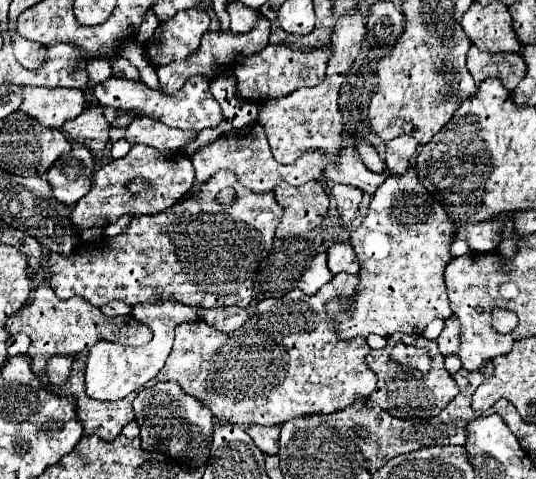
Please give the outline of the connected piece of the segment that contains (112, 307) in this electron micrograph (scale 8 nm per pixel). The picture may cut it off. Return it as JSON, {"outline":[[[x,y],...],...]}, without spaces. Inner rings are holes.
{"outline":[[[109,302],[107,306],[101,306],[101,312],[105,316],[127,316],[131,314],[131,306],[129,304],[123,304],[123,302]]]}

